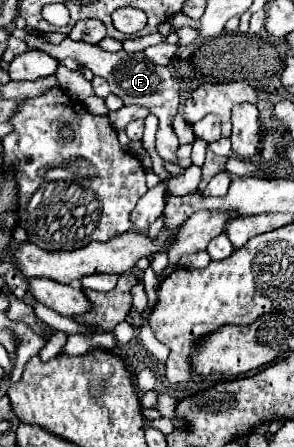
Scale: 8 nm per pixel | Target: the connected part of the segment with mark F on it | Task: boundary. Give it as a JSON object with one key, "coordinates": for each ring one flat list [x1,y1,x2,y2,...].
{"coordinates":[[37,30,27,32,25,42,27,42,27,46,31,50,47,52,47,54,51,54,57,60,73,58,73,60,85,64,95,76,97,74,103,76,109,82,111,90,117,90,117,96,125,104,143,104,143,106,149,106,151,114,155,114,159,118,159,130,157,130,157,144,155,144,155,148,159,152,167,152,163,156,168,156,170,163,175,164,177,162,176,151,177,146,179,146,179,140,177,140,177,136,173,132,173,118,175,118,177,108,179,108,179,82,177,82,177,78,173,78,173,74,169,72,167,66,157,66,151,60,145,60,143,52,129,54,129,52,121,50,121,52,111,54,111,52,105,52,103,48,99,48,99,46,93,46,93,44,87,44,87,42,75,42,71,38,63,38,61,44,53,44,53,42,49,42,43,36,43,32,37,32]]}

